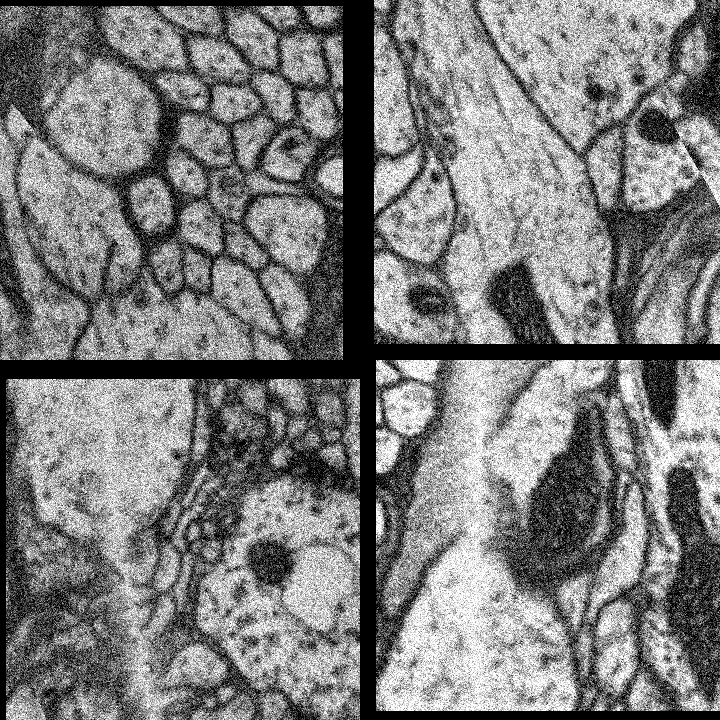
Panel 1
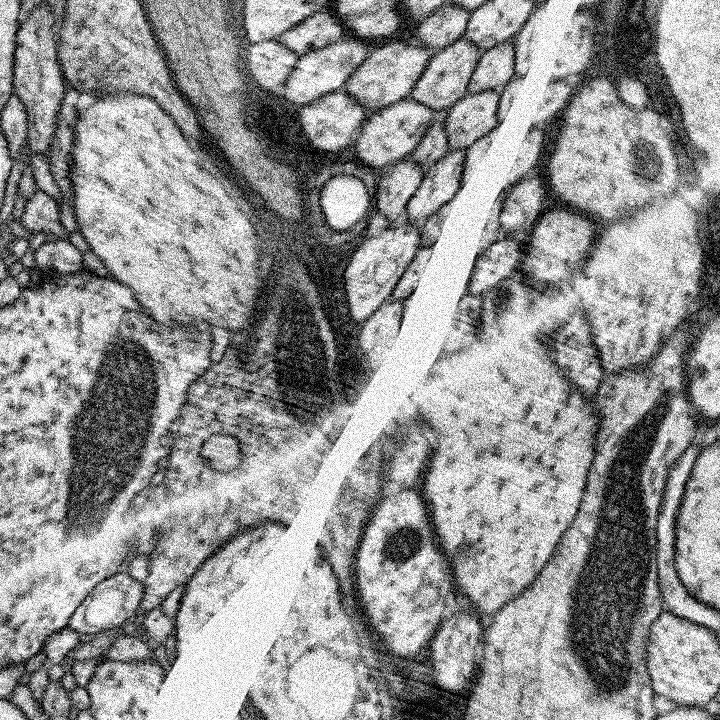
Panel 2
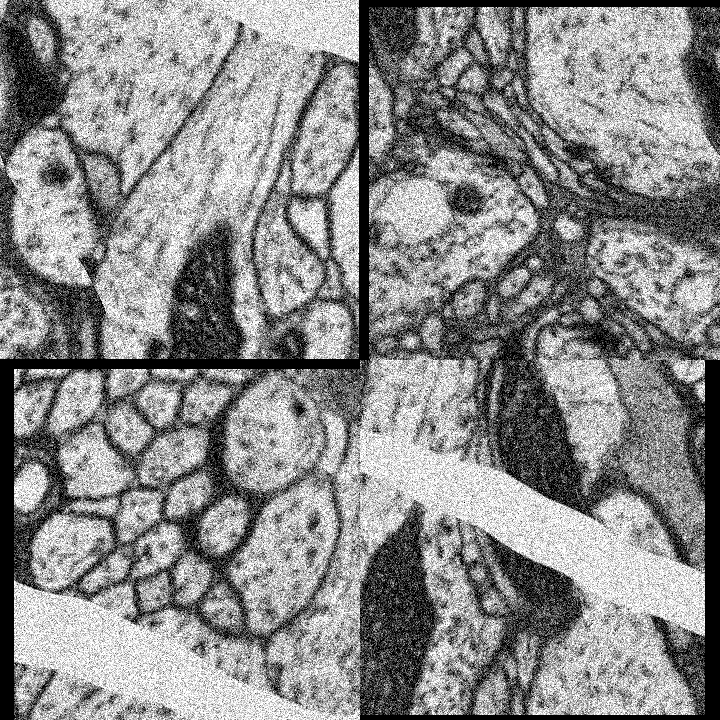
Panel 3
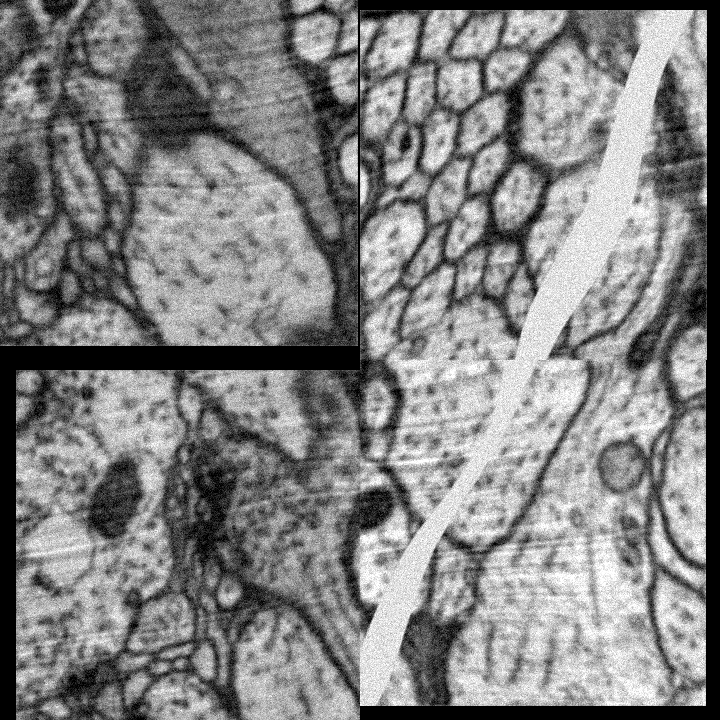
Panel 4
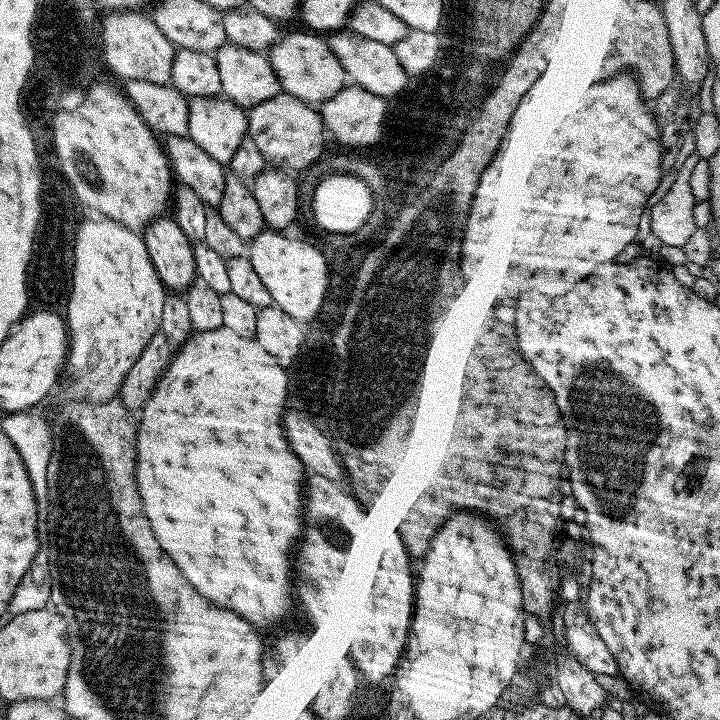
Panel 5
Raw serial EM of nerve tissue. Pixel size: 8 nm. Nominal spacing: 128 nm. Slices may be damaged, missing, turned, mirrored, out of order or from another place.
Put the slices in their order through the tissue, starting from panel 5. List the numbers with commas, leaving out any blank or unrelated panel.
5, 2, 4, 1, 3

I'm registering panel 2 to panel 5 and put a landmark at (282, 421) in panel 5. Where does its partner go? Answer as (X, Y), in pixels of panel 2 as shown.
(423, 448)

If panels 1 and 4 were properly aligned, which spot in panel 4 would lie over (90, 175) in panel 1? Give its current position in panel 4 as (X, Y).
(583, 149)

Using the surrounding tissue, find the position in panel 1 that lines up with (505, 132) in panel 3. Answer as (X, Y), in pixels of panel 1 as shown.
(224, 498)

